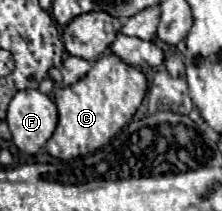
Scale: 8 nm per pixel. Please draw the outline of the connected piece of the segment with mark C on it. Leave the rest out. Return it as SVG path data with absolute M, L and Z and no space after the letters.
M104 54L76 84L54 90L58 124L46 144L48 154L60 160L72 160L106 146L114 134L132 120L134 112L146 96L146 90L148 82L140 70L122 62L116 54Z

